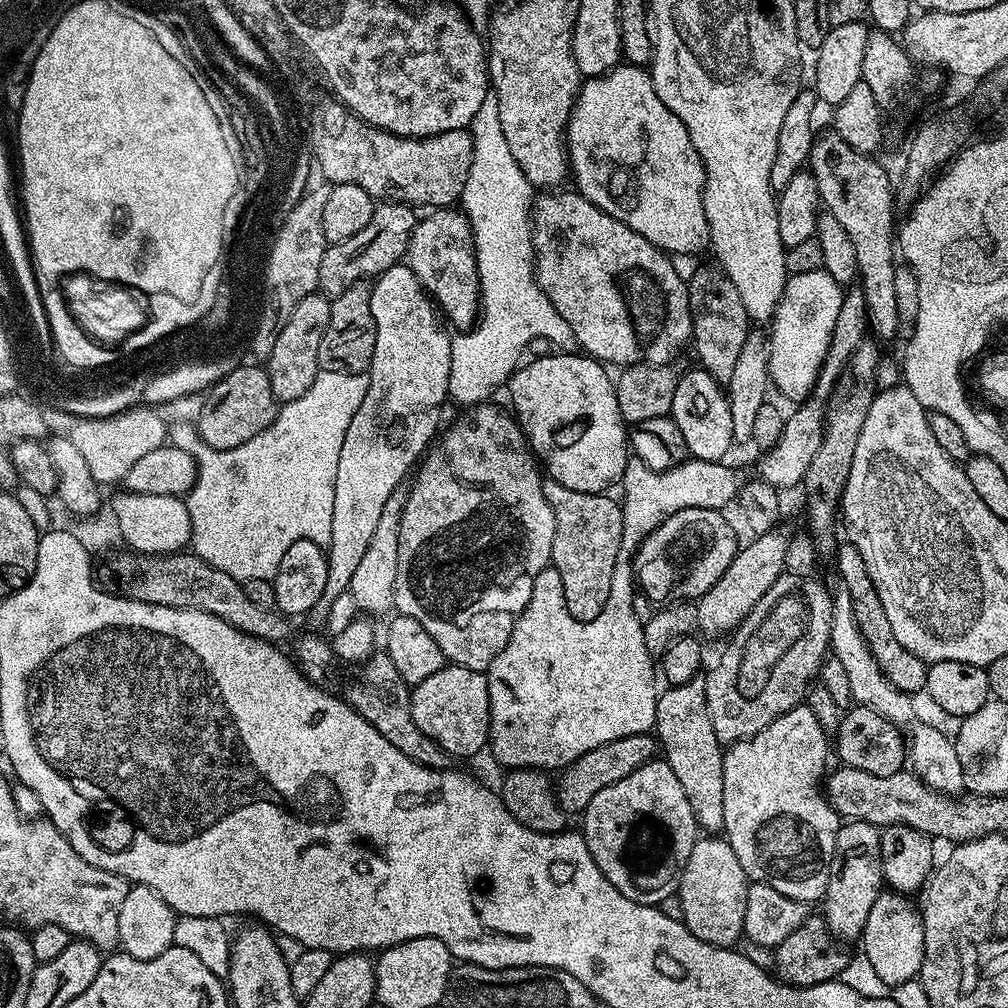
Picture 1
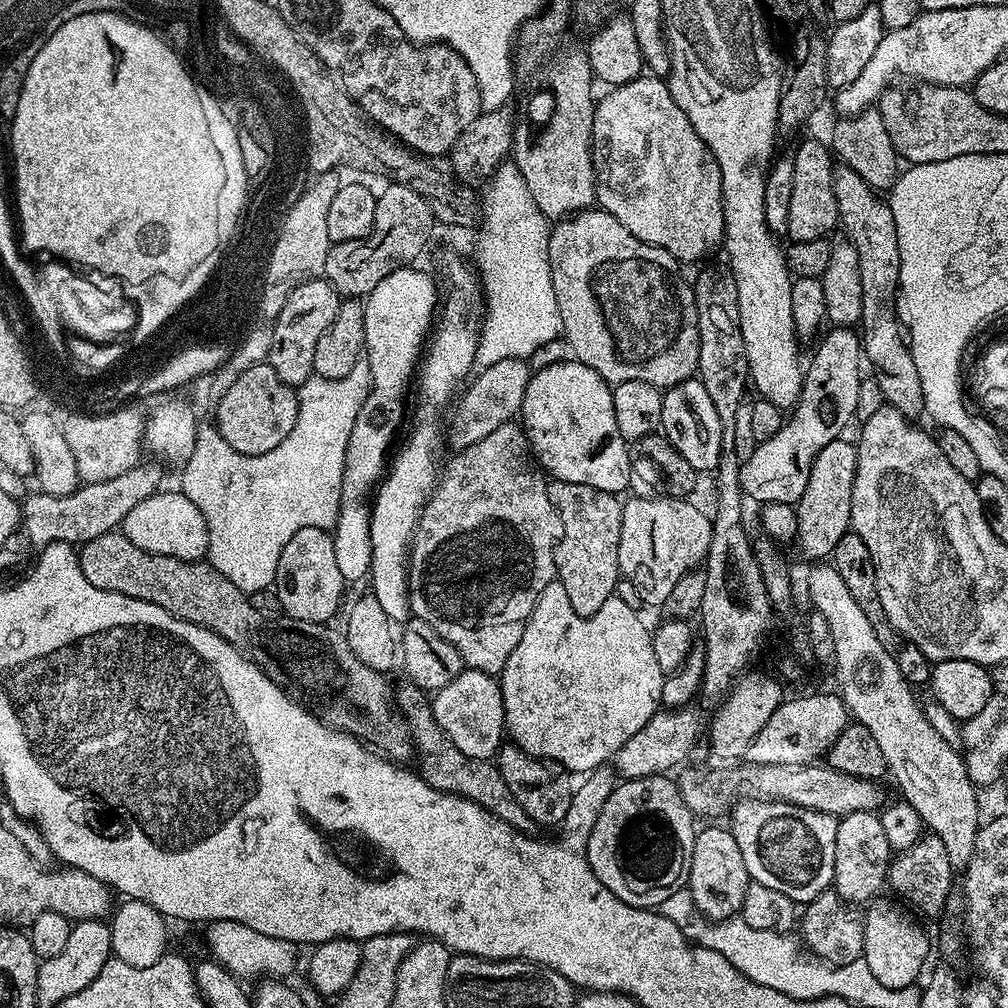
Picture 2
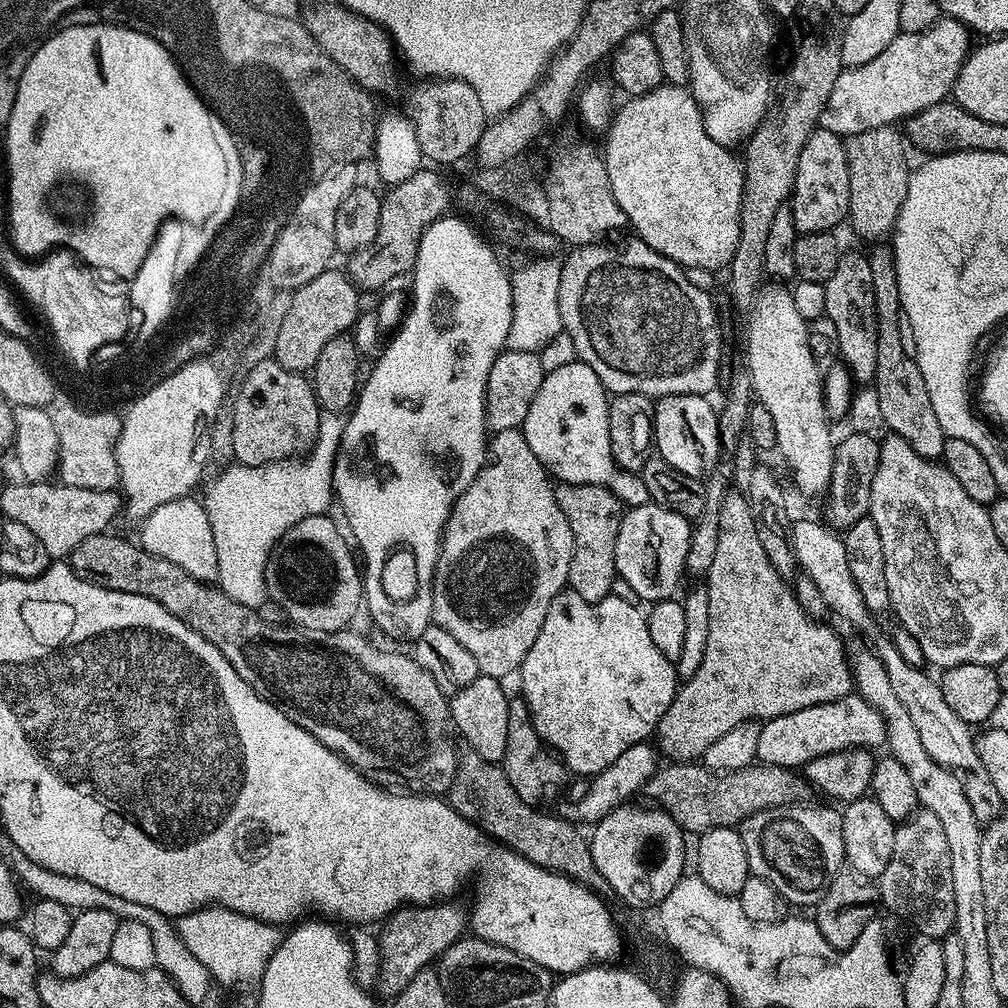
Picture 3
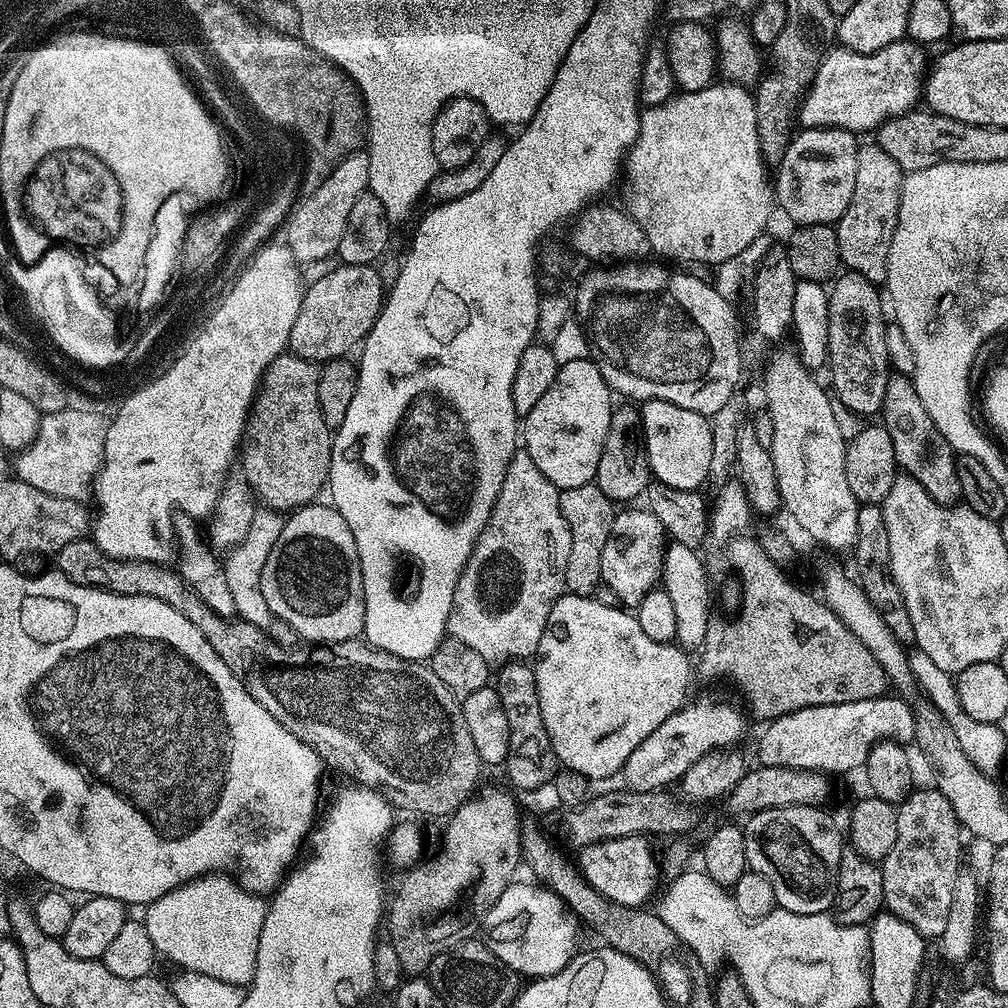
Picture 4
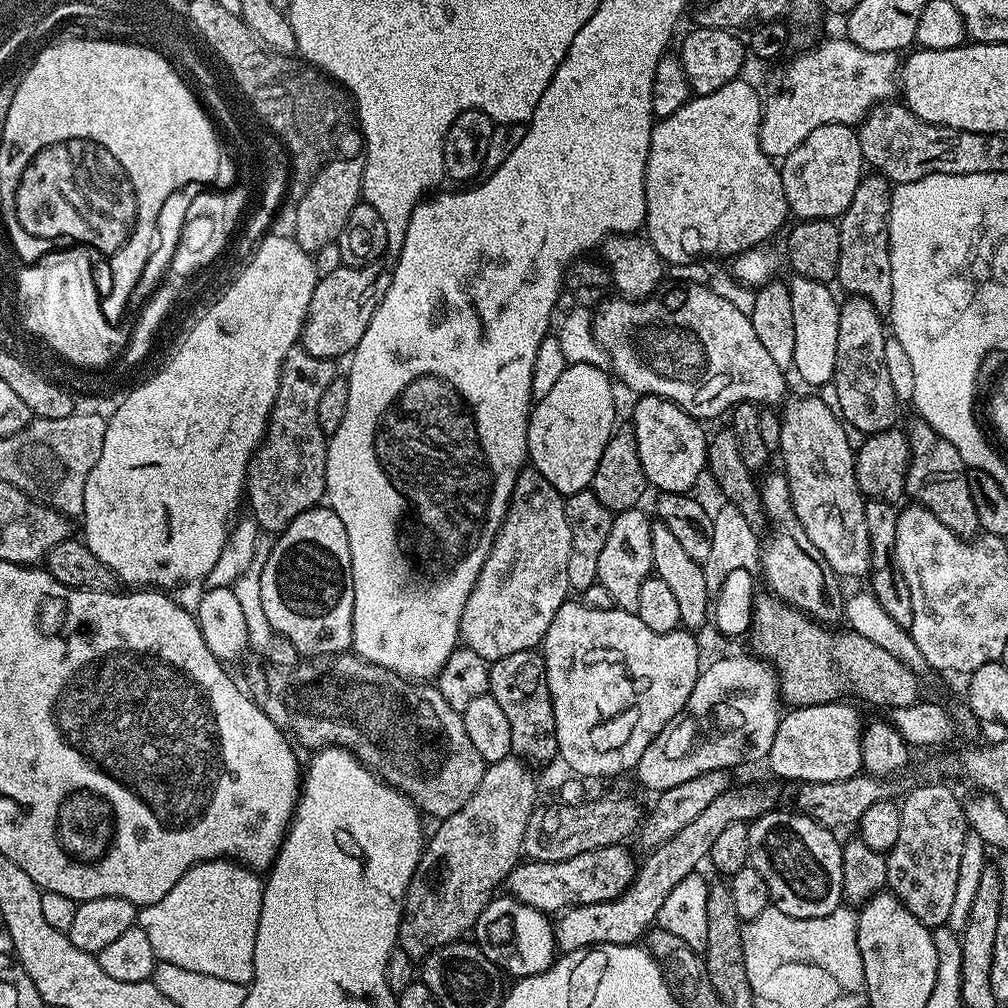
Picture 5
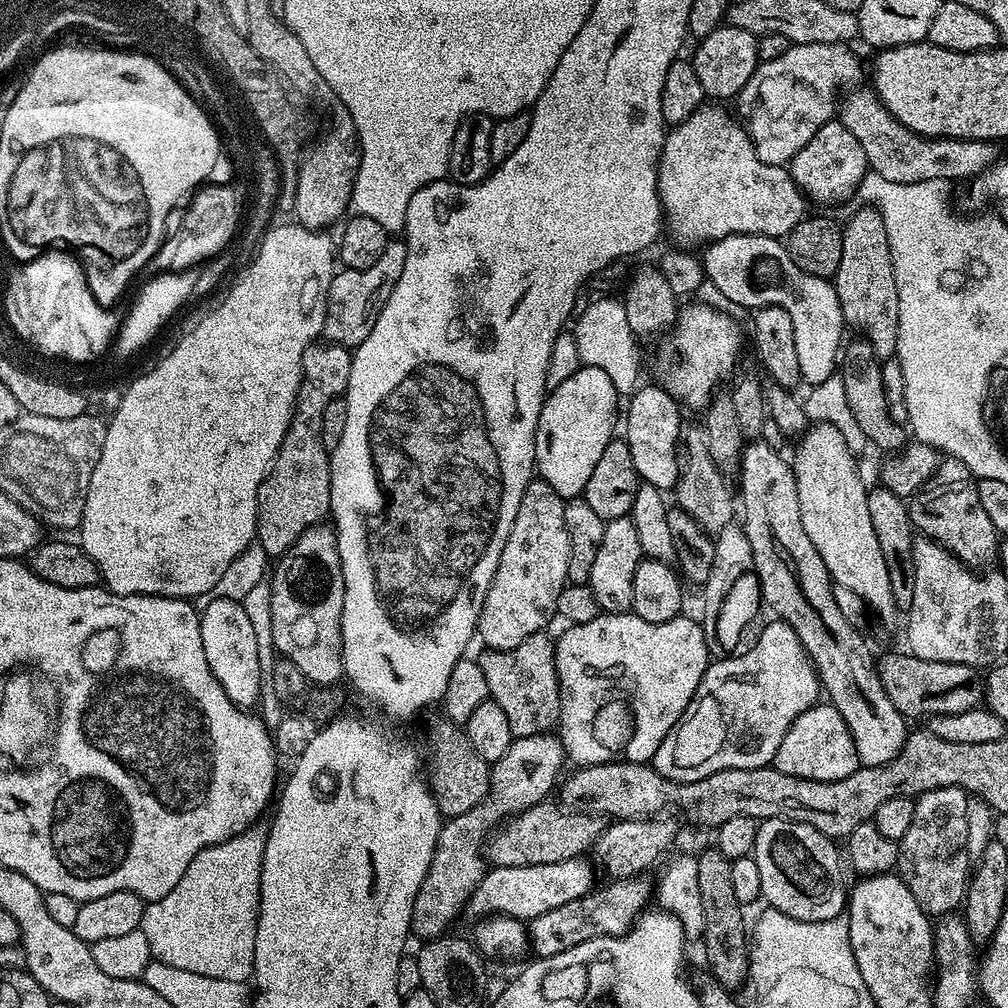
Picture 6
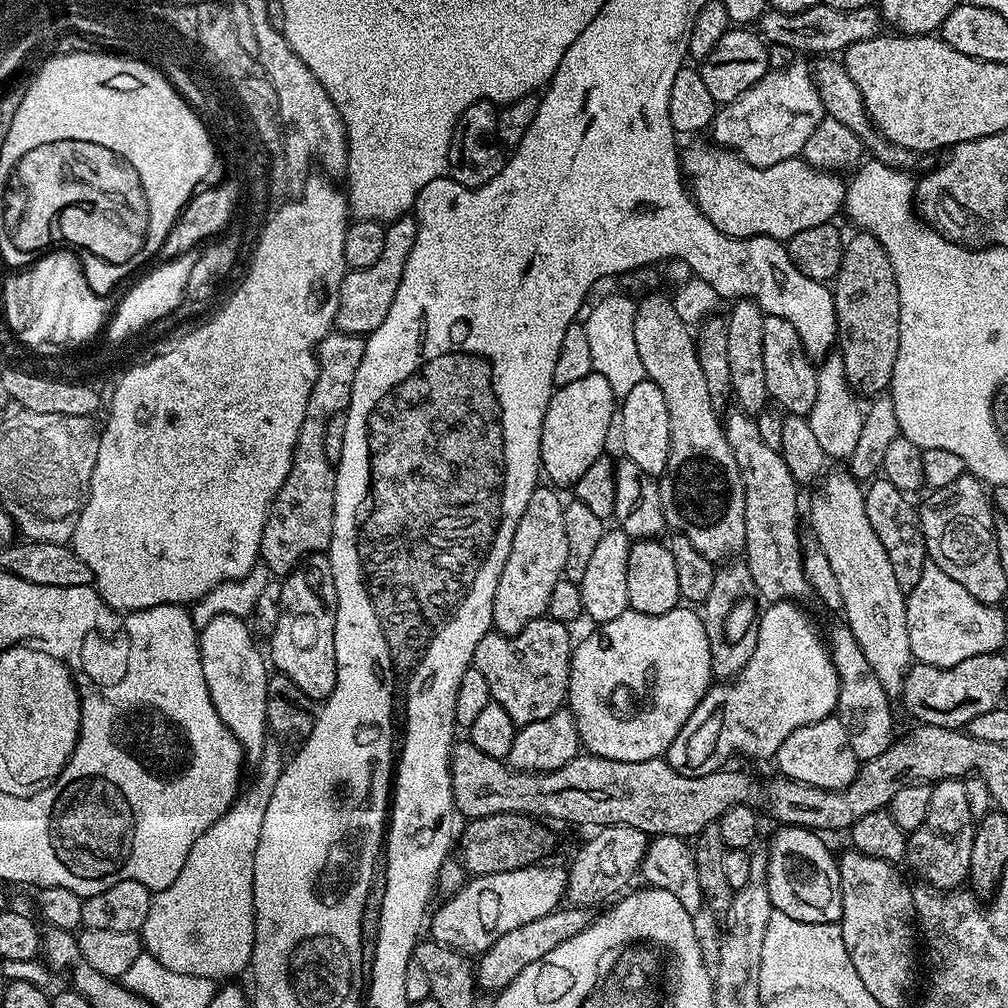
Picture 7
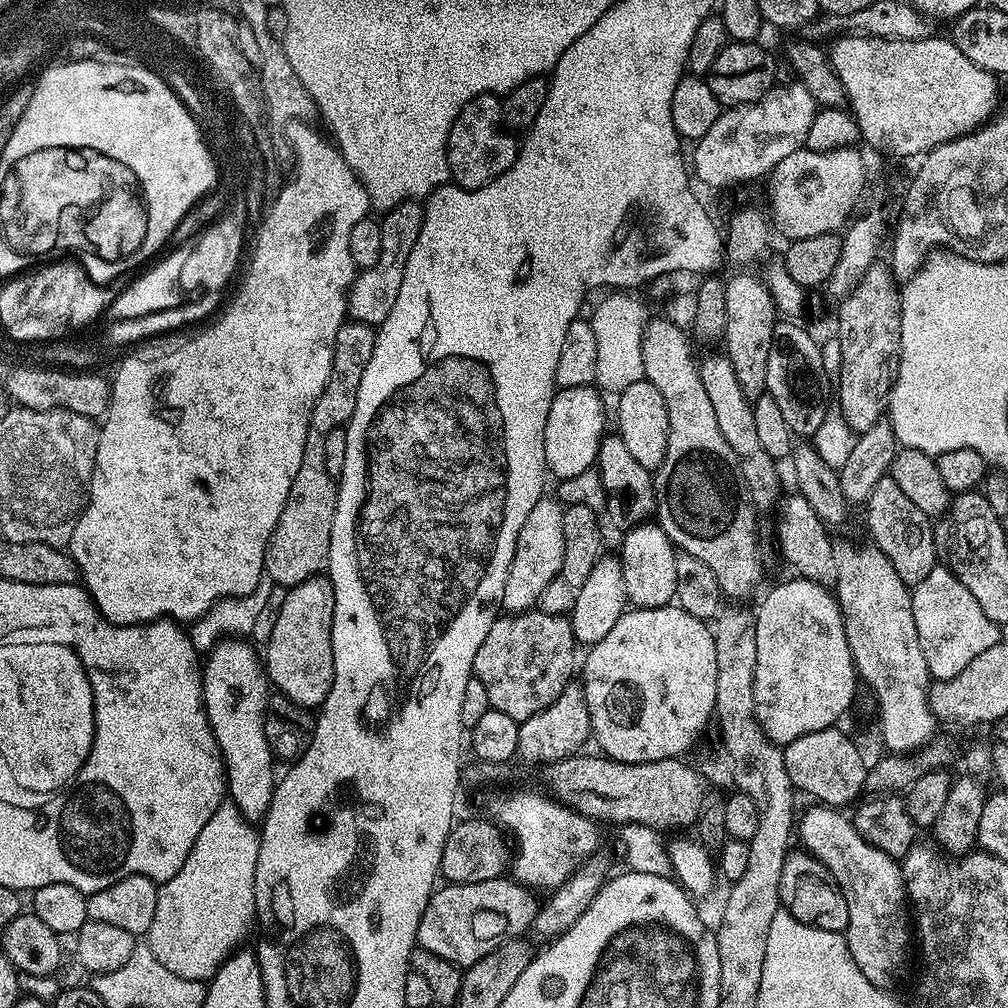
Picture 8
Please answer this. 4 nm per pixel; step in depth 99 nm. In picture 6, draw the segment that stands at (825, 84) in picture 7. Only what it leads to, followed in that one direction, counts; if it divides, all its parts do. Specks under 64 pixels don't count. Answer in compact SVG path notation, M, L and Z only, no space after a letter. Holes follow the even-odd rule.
M857 86L843 97L838 108L838 119L848 127L850 134L854 134L854 138L858 138L863 152L866 153L869 169L882 174L882 178L890 182L913 184L927 180L967 181L989 168L998 156L997 145L991 140L920 136L914 130L902 126L898 118L891 116L879 96L868 86Z

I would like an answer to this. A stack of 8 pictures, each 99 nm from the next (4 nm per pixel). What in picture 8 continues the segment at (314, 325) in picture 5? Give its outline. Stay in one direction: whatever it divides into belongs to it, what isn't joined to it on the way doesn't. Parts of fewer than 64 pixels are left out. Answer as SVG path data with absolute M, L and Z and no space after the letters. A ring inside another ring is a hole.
M415 199L403 200L395 204L385 216L388 217L380 220L382 254L378 254L378 262L374 262L374 266L363 269L357 275L348 293L347 315L353 320L373 326L384 321L398 298L402 274L406 274L406 258L410 258L410 250L414 250L414 242L418 242L418 234L422 230L424 204Z

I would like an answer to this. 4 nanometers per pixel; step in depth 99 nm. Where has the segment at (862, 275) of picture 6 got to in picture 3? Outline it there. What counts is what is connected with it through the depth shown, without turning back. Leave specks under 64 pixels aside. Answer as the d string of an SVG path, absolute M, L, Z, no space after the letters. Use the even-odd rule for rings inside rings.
M889 126L886 128L867 128L862 130L862 134L854 134L853 136L847 137L844 140L844 149L846 150L846 162L848 163L848 169L850 170L850 206L848 207L848 214L846 217L847 223L850 225L852 223L852 228L861 236L864 240L876 240L872 242L880 242L880 240L889 235L895 229L896 219L898 214L902 210L902 202L906 202L906 190L908 189L908 177L910 175L910 167L908 168L908 156L904 153L904 144L906 145L906 140L903 135L899 132L896 133L897 129L895 127Z

